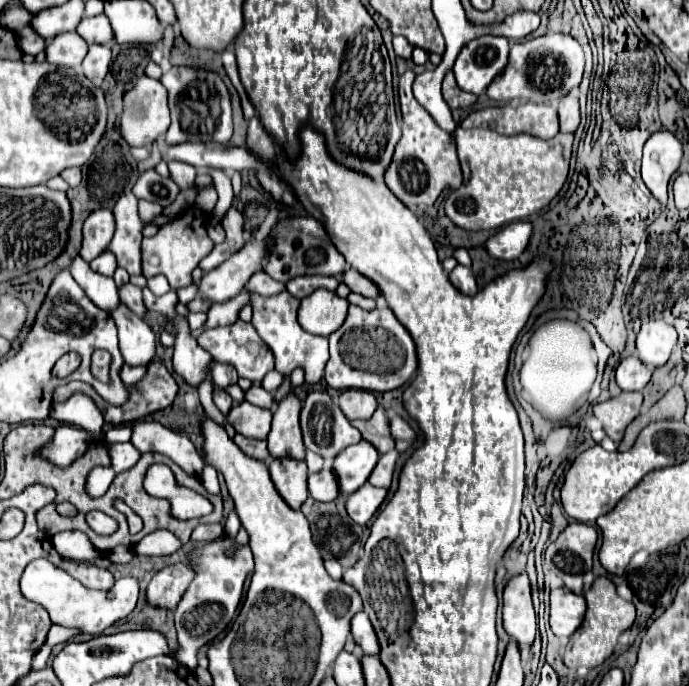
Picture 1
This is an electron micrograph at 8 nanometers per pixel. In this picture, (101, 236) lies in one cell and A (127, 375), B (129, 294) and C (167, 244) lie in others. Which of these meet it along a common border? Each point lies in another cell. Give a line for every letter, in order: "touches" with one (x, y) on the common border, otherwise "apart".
A: apart
B: apart
C: apart

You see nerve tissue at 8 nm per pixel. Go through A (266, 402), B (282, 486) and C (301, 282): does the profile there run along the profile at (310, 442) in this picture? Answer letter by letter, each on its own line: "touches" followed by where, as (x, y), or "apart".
A: apart
B: touches (306, 466)
C: apart

